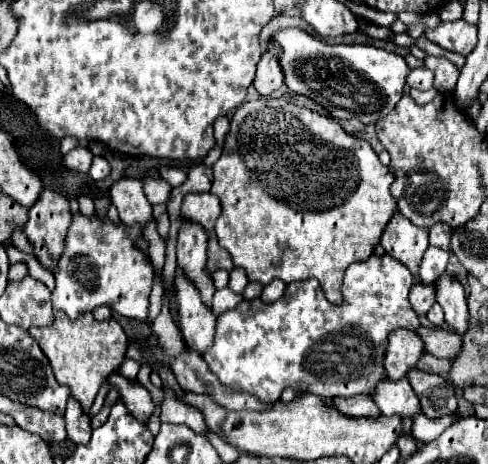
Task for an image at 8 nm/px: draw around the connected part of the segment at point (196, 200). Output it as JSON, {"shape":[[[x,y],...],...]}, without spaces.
{"shape":[[[187,193],[181,203],[181,215],[201,223],[205,231],[211,231],[215,219],[221,215],[221,201],[213,193]]]}

